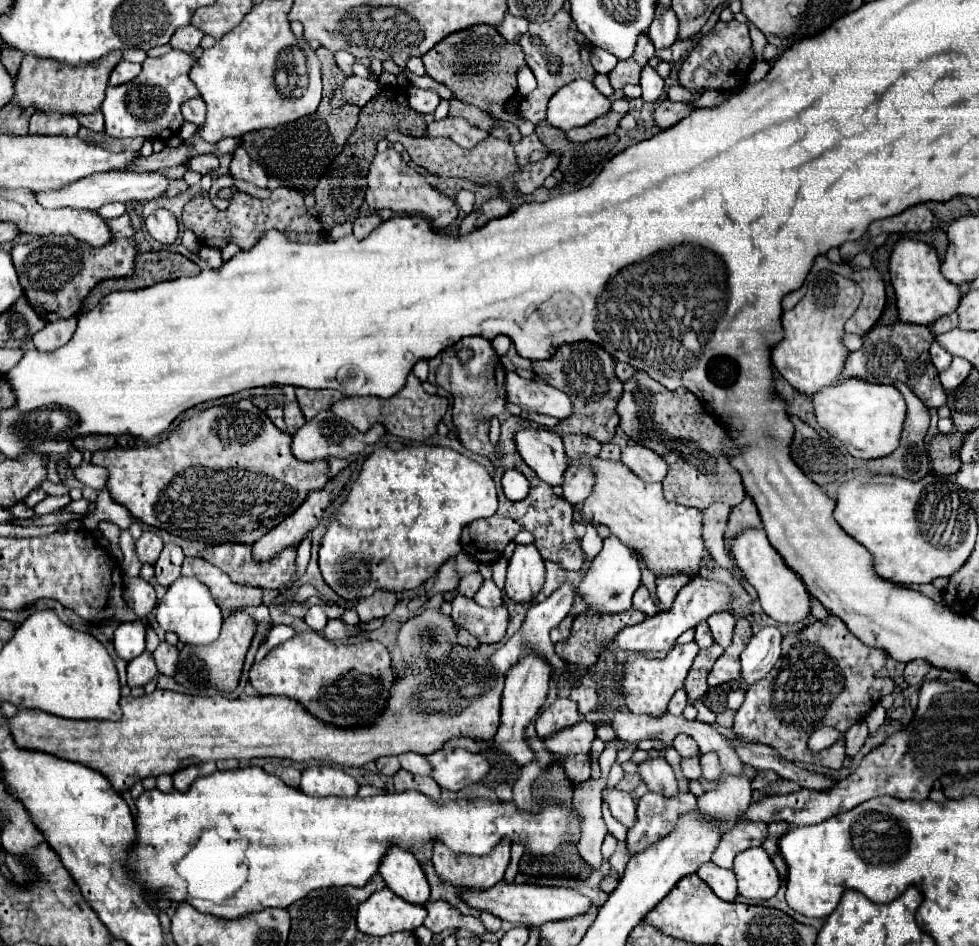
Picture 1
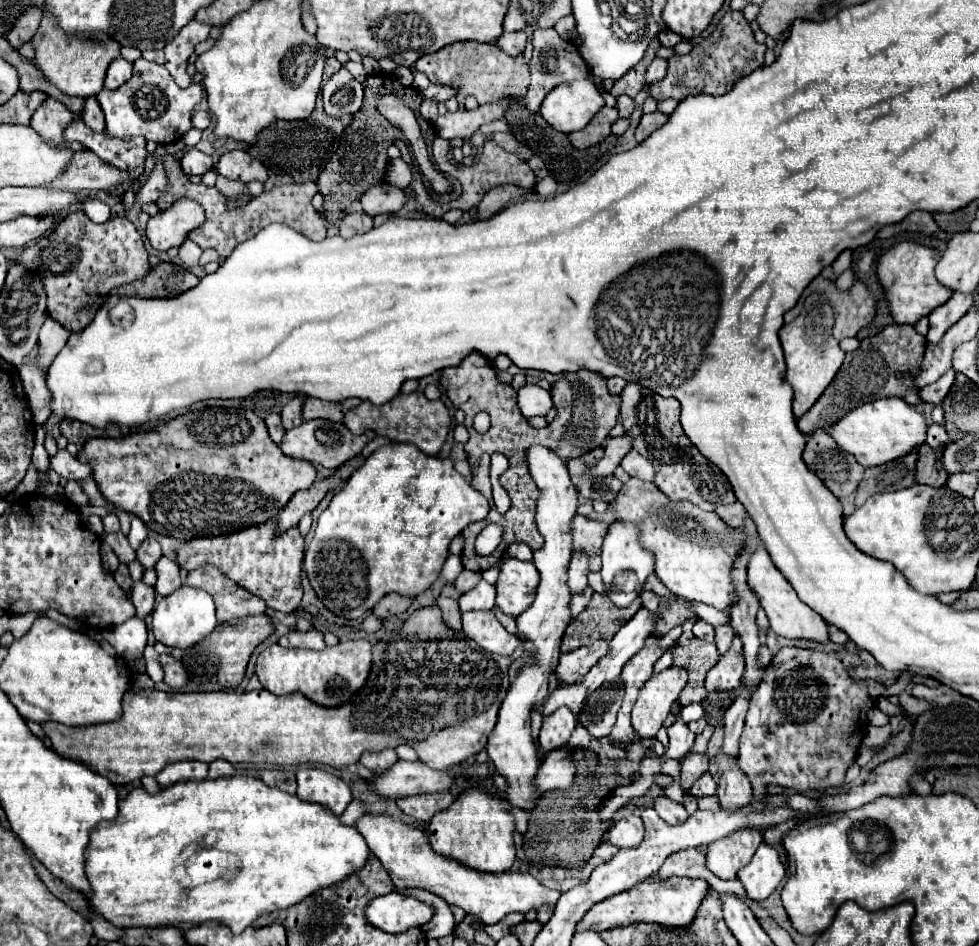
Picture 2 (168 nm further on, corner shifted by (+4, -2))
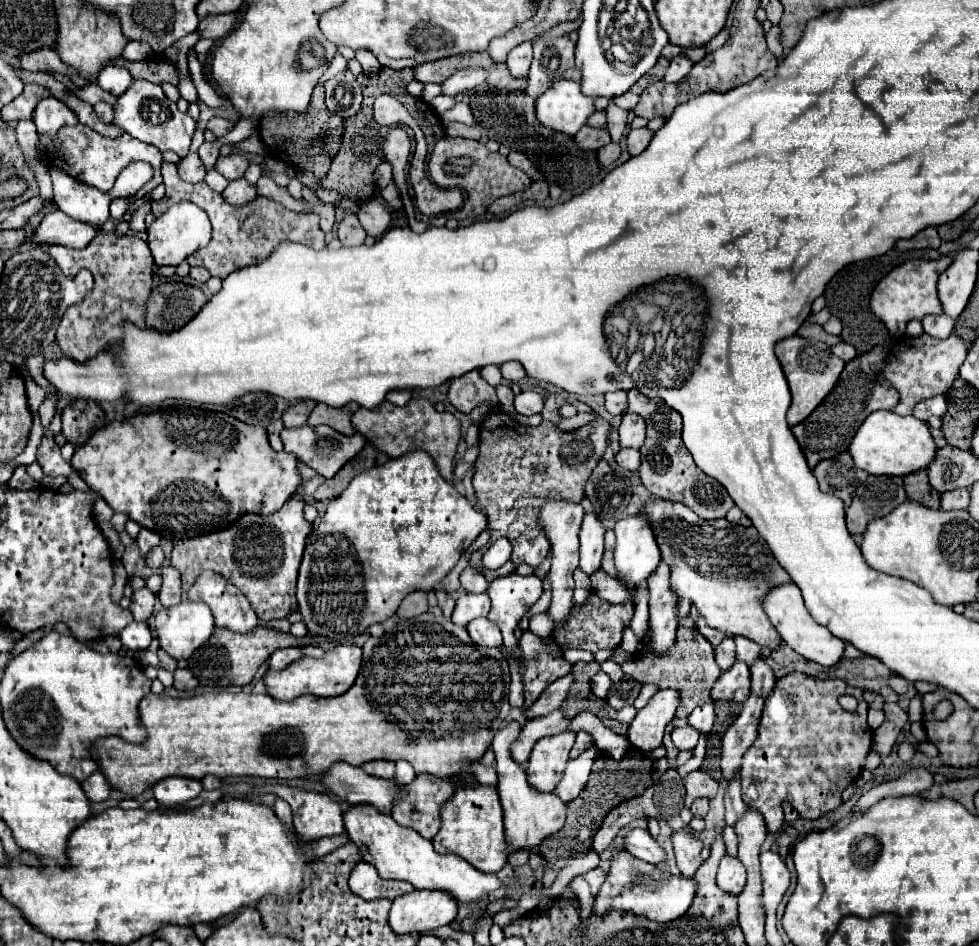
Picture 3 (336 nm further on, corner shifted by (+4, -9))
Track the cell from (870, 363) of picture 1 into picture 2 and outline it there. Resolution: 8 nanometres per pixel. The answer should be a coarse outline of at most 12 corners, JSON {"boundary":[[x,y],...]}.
{"boundary":[[890,324],[846,354],[802,418],[828,432],[878,398],[920,404],[924,336]]}

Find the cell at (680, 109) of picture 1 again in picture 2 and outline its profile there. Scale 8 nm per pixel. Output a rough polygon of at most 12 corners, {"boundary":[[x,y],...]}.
{"boundary":[[662,112],[644,114],[636,140],[644,142],[656,128],[664,126],[668,116]]}

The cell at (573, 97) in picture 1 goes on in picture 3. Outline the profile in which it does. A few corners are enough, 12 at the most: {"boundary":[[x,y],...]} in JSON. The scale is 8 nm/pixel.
{"boundary":[[556,81],[538,101],[548,129],[576,135],[596,111],[576,81]]}

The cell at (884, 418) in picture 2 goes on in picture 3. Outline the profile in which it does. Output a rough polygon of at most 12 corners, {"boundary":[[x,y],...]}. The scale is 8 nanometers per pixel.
{"boundary":[[870,413],[848,453],[870,475],[930,465],[936,445],[914,415]]}

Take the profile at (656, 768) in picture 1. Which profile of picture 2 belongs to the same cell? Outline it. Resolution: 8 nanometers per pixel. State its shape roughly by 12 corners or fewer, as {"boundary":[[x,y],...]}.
{"boundary":[[666,796],[656,798],[654,810],[670,826],[690,818],[686,808]]}

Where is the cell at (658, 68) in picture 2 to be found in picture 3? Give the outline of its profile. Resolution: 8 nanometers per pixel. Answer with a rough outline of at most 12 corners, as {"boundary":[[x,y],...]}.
{"boundary":[[682,55],[670,59],[662,81],[678,83],[692,69]]}

